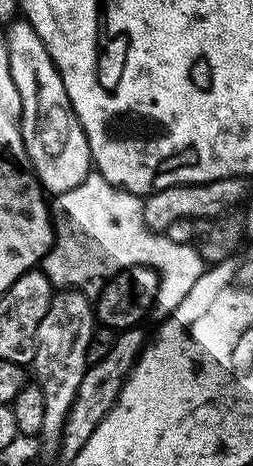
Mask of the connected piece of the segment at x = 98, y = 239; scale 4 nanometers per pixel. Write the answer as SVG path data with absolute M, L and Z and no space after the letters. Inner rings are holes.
M91 174L75 190L67 190L52 201L51 208L54 213L61 212L61 224L59 220L59 237L54 239L52 248L44 258L43 270L49 275L49 280L58 289L65 290L72 286L76 291L85 293L93 298L101 291L102 277L97 277L97 268L102 268L105 274L120 272L122 268L130 268L136 264L142 264L153 268L159 278L159 290L157 291L157 303L155 312L158 317L164 318L172 314L175 306L183 298L187 298L187 290L195 286L198 276L205 273L207 267L205 260L199 258L199 254L193 249L192 244L180 244L171 242L160 232L153 231L147 226L143 218L143 200L134 192L124 192L111 182L107 182L100 174Z

